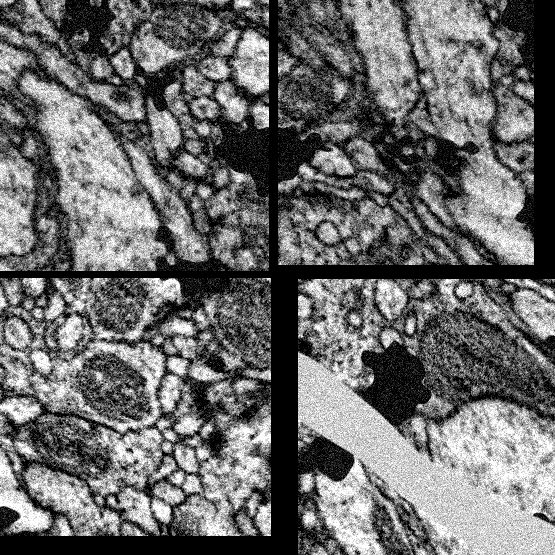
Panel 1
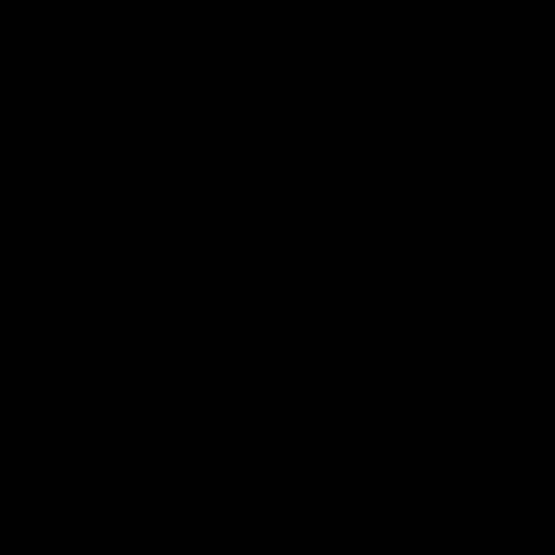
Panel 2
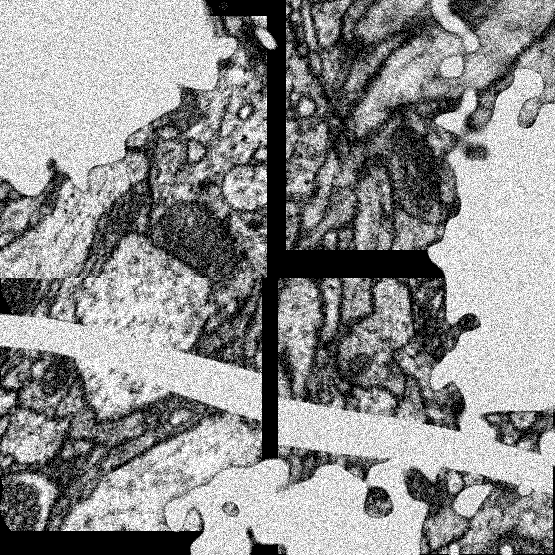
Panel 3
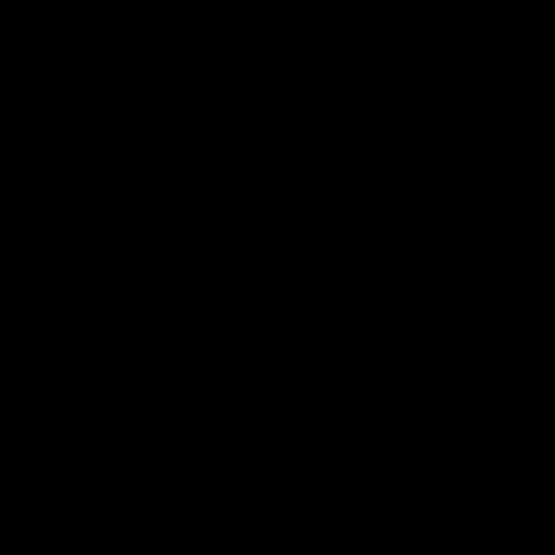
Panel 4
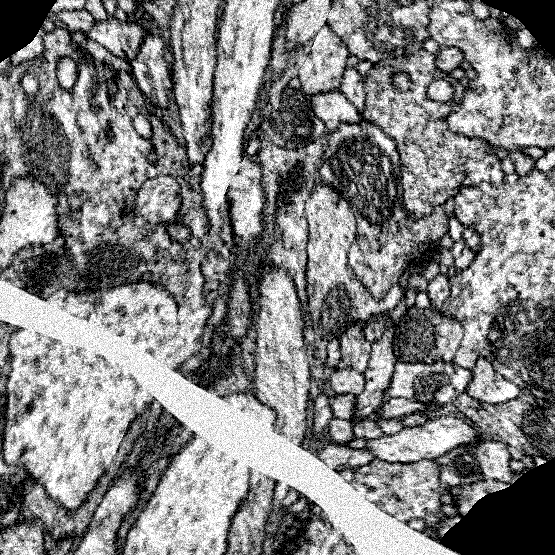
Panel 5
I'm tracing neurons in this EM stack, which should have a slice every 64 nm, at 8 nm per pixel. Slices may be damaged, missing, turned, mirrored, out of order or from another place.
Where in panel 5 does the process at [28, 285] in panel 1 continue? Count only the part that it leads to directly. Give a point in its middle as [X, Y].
[449, 59]

